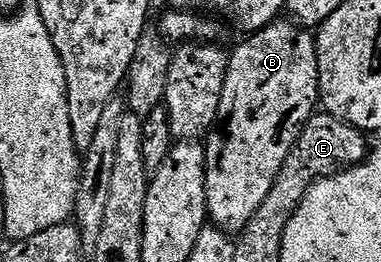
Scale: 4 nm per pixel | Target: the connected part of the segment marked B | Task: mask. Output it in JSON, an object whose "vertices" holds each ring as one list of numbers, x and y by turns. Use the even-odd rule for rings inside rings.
{"vertices":[[276,21,270,23,261,30,248,34,247,39,234,52,229,55,227,65,227,76,223,82,223,92,221,93,221,105,219,106,218,120,210,132,209,138,205,143,207,153,207,180,205,181,205,189,207,190,207,214,210,222,218,227,220,231,226,233,241,233,249,225,249,221,253,217,253,213,257,213,257,209,261,209,261,205,265,201,265,197,269,197,269,189,273,189,273,181,277,177,277,173,281,173,281,165,285,165,285,161,289,157,289,153,295,147,296,140,303,131,303,127,307,124,308,119,316,114,319,98,319,58,317,57,317,49,315,48,316,36,310,30,304,29,294,22]]}

